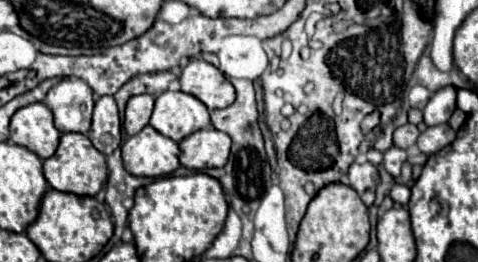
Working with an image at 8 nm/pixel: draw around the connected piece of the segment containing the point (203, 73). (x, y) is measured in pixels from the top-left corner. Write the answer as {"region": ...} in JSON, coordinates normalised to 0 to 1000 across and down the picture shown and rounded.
{"region":[[[400,225],[379,263],[379,347],[412,370],[437,424],[479,408],[492,385],[492,340],[479,302],[441,240],[425,225]]]}

